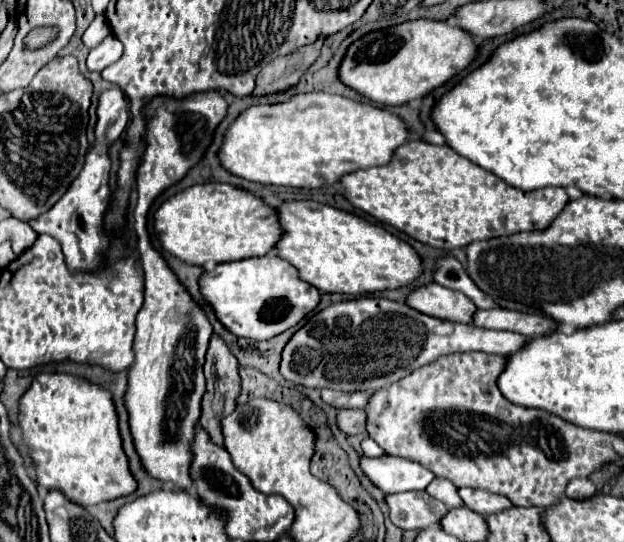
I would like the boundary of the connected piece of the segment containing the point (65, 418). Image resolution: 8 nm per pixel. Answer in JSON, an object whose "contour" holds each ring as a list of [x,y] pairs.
{"contour":[[[39,374],[19,398],[19,428],[37,486],[55,488],[83,508],[115,500],[137,488],[121,448],[117,412],[107,390],[69,374]]]}

